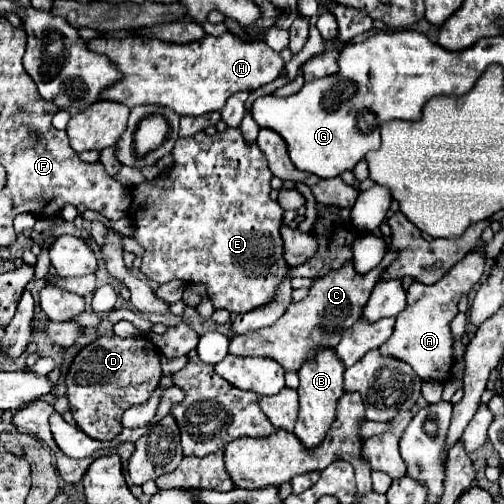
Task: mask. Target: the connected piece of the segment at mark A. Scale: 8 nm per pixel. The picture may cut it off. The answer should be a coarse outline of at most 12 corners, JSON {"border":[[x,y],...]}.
{"border":[[468,253],[432,285],[414,281],[380,347],[422,379],[448,379],[450,321],[480,281]]}

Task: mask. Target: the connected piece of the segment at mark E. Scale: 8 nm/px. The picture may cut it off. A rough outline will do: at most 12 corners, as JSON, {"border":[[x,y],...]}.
{"border":[[238,127],[130,189],[146,279],[270,301],[282,213]]}

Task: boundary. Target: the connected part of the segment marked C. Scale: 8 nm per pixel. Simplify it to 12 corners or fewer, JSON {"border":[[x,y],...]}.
{"border":[[398,259],[364,275],[346,261],[316,279],[274,325],[234,337],[230,353],[298,371],[336,347]]}

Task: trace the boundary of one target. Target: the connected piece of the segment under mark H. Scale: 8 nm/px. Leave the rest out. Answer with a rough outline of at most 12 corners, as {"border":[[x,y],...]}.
{"border":[[94,37],[122,79],[100,99],[220,111],[284,69],[264,41]]}

